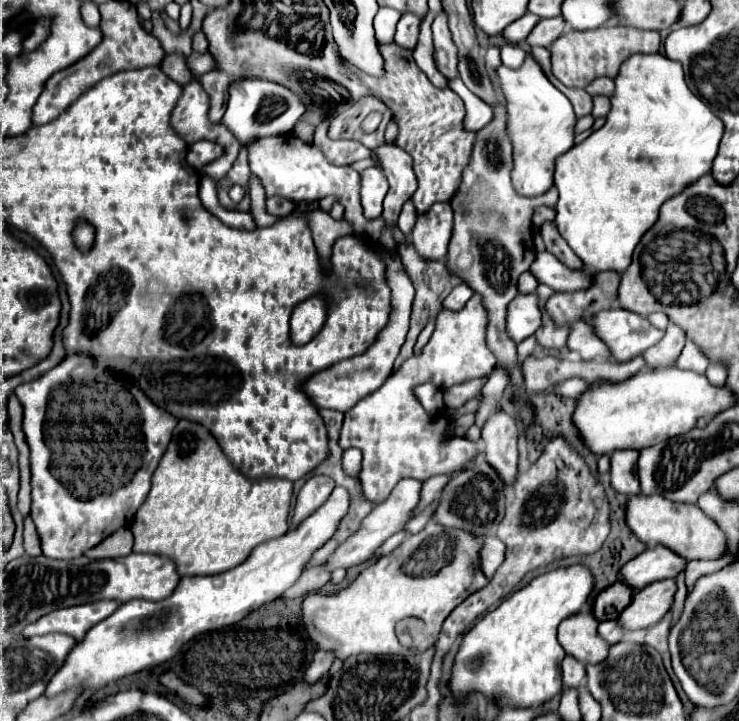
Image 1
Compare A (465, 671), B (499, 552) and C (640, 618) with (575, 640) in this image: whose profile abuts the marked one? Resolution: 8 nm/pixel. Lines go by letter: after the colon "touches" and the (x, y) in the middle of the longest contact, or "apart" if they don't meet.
A: touches (557, 630)
B: apart
C: apart

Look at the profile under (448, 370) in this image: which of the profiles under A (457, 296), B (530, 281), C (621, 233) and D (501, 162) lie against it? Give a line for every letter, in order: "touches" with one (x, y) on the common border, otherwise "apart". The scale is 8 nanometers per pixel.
A: touches (462, 307)
B: apart
C: apart
D: touches (486, 328)

